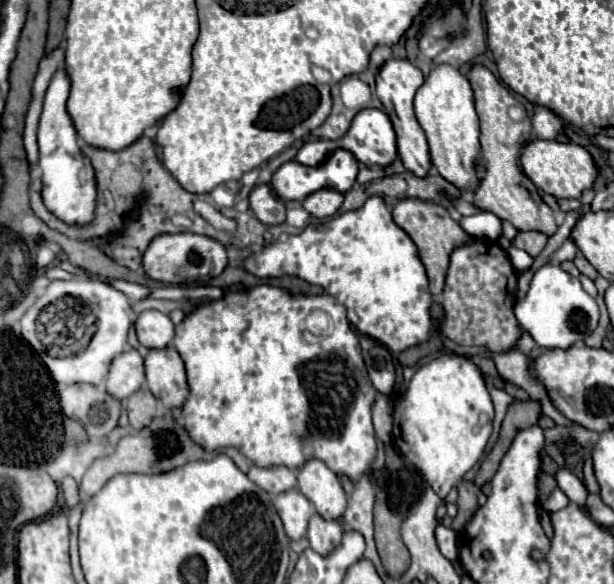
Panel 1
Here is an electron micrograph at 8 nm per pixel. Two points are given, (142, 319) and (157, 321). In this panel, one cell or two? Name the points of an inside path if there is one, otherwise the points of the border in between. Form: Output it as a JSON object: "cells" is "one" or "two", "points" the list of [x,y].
{"cells":"one","points":[[150,320]]}

